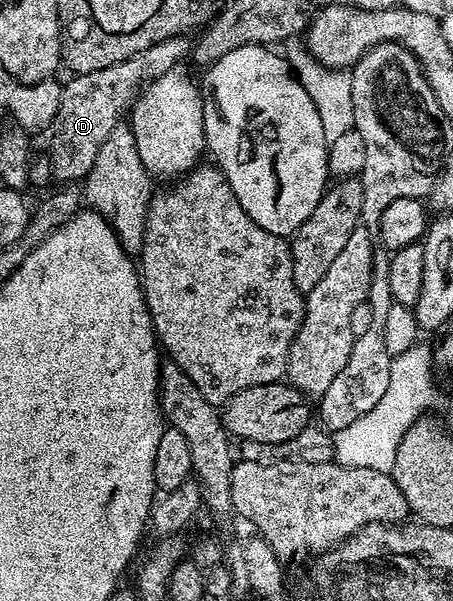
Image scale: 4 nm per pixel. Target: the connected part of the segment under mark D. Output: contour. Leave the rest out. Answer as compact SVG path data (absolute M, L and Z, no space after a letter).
M187 35L166 38L166 42L158 42L150 46L150 50L142 50L114 66L73 75L72 81L62 87L62 102L50 129L53 134L50 148L53 177L57 181L64 180L60 182L83 181L94 166L94 158L98 158L102 142L106 142L116 125L125 119L142 89L154 78L166 74L166 70L177 67L183 61L180 59L183 56L185 59L193 47L193 41Z

